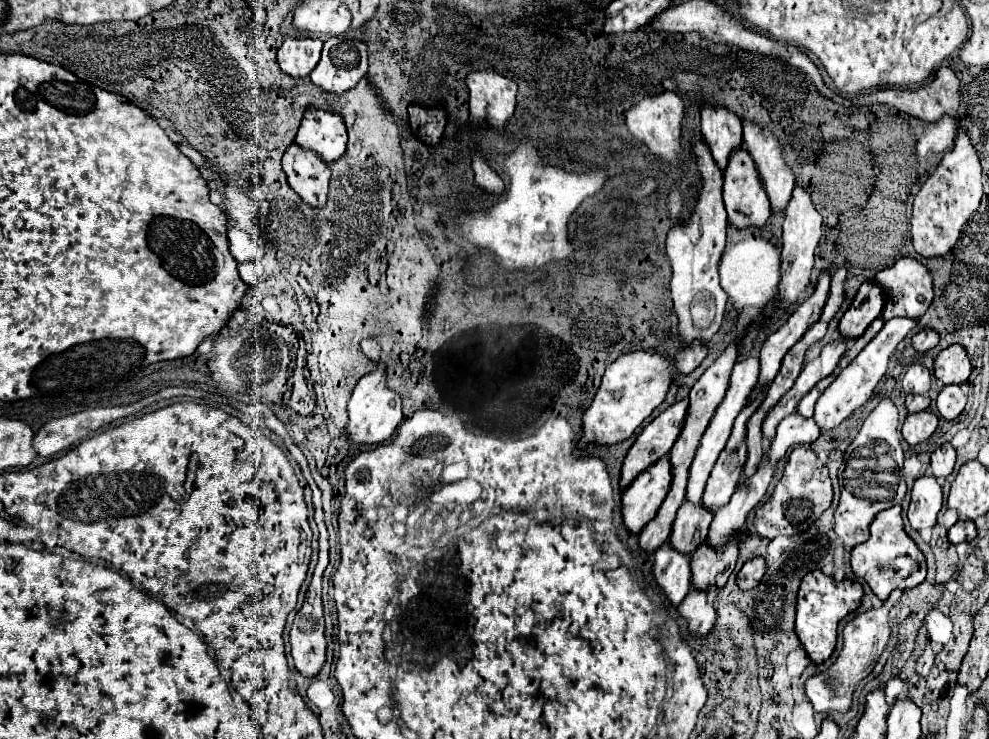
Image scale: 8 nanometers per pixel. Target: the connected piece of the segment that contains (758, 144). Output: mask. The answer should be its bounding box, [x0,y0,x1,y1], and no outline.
[743,121,795,211]

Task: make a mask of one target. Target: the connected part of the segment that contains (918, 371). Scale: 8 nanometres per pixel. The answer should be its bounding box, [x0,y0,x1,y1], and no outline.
[903,363,931,395]

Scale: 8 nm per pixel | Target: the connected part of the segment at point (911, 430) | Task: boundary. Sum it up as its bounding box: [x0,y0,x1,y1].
[901,409,937,445]

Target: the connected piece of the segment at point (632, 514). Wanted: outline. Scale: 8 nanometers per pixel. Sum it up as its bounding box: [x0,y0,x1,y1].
[621,457,671,535]

